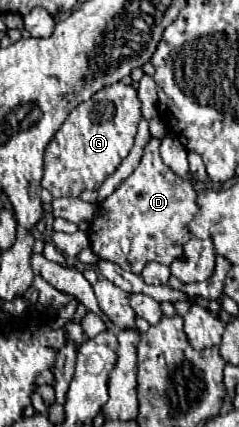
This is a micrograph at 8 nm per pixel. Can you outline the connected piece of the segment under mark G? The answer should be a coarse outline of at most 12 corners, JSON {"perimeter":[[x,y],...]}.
{"perimeter":[[131,85],[79,103],[45,147],[41,185],[79,197],[129,155]]}

